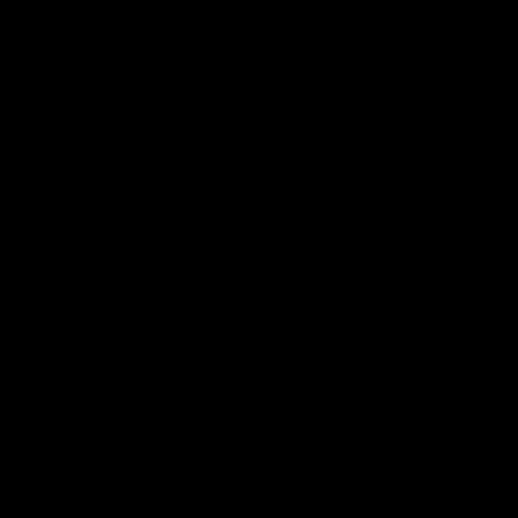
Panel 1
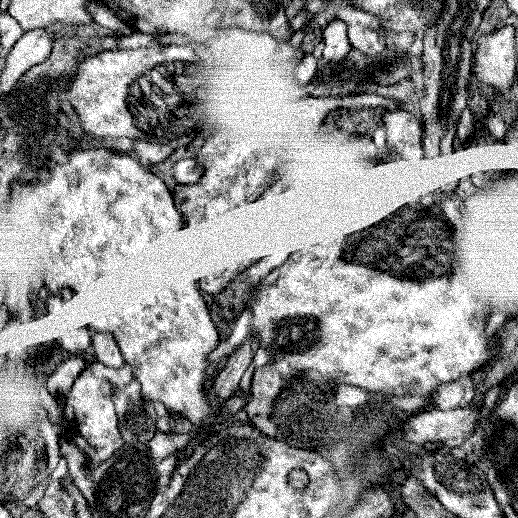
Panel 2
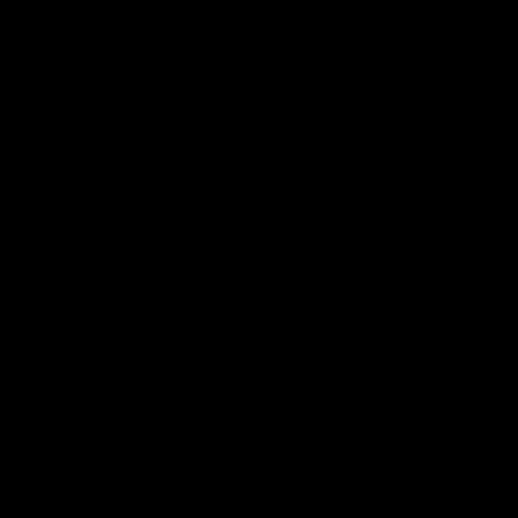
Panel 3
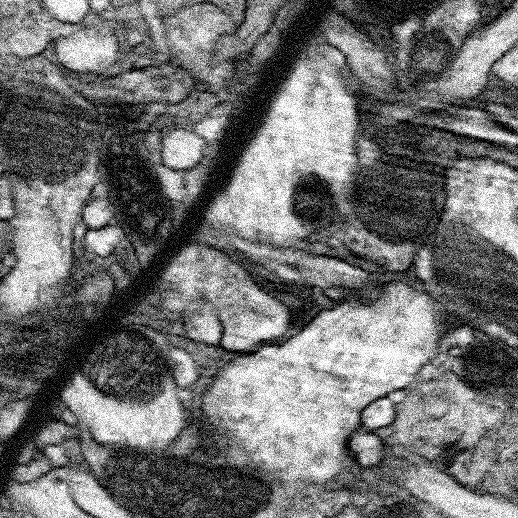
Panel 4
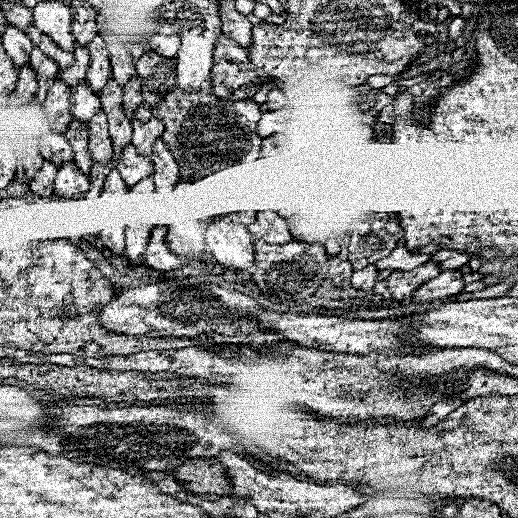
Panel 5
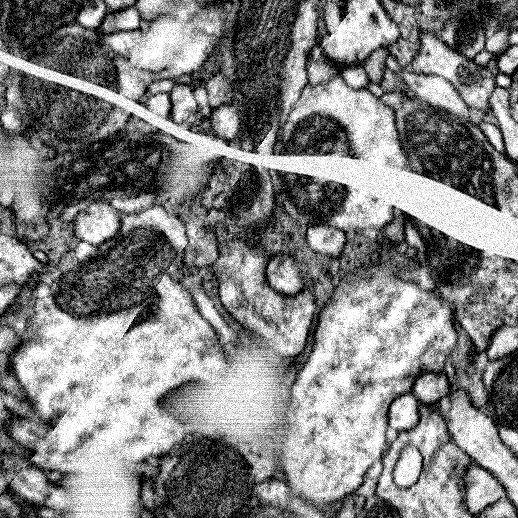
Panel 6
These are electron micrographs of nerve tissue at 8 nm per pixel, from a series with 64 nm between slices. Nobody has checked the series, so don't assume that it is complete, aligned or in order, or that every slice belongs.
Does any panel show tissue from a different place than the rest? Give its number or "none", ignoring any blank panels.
5

